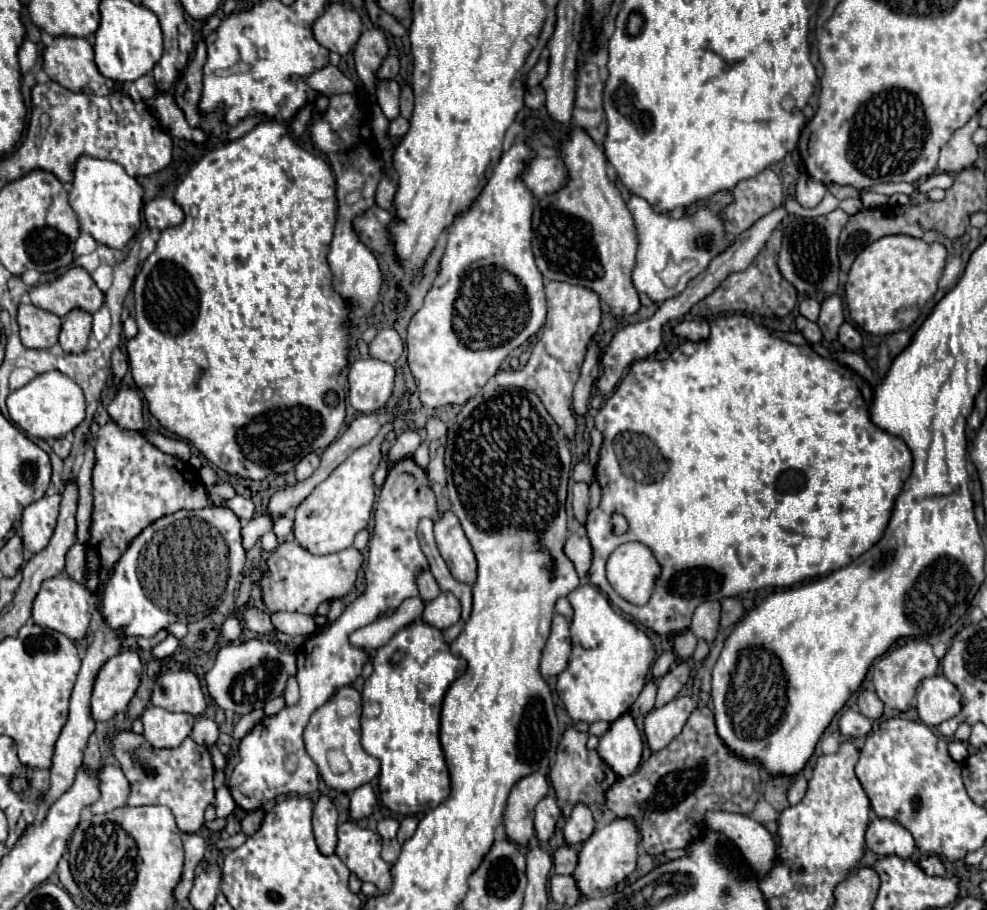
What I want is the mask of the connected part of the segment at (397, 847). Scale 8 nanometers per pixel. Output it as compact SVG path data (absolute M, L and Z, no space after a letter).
M385 840L383 842L383 852L381 852L381 856L385 858L385 862L389 862L389 864L393 864L395 860L397 860L397 854L401 852L401 844L397 842L397 840Z

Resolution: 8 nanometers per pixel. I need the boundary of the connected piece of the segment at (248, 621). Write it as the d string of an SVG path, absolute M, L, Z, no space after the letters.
M247 608L243 612L243 624L251 632L259 632L259 634L267 634L267 636L273 636L277 632L273 622L271 622L271 616L267 612L257 610L257 608Z

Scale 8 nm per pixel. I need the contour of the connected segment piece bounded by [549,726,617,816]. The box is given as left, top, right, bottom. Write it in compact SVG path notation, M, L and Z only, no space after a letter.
M569 726L563 732L561 740L559 740L557 760L555 760L555 764L553 764L551 772L549 772L549 778L551 778L553 790L557 794L557 802L559 802L559 808L563 812L563 816L569 816L577 802L585 802L585 804L603 802L605 790L609 786L613 786L613 782L617 780L615 772L599 758L599 754L597 752L589 752L585 748L587 736L589 736L587 732L579 732L573 726Z

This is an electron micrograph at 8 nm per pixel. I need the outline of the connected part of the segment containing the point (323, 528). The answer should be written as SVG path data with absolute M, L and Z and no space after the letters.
M388 422L381 432L365 446L355 450L341 466L337 466L327 480L315 486L315 490L297 506L293 534L295 540L309 550L311 554L331 554L341 552L353 546L353 538L359 530L367 528L375 504L375 482L373 472L381 462L381 442L393 430L393 423Z

